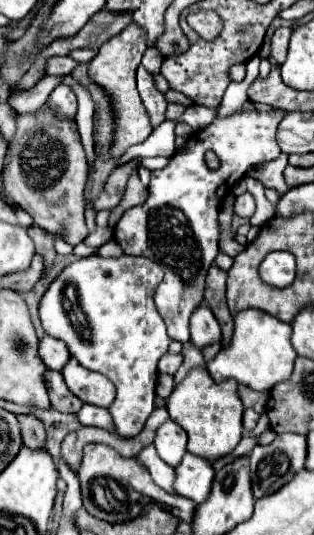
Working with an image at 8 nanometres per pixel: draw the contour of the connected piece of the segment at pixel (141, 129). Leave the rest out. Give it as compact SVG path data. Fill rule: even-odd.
M129 24L127 30L113 36L107 44L103 44L103 48L99 48L99 52L93 58L91 68L89 68L91 78L111 94L113 104L115 104L117 134L115 134L115 142L111 146L113 156L121 156L129 146L141 144L153 130L147 110L137 92L137 84L135 84L135 72L137 72L137 66L141 64L141 56L145 50L147 50L147 32L143 32L143 28L139 24Z

